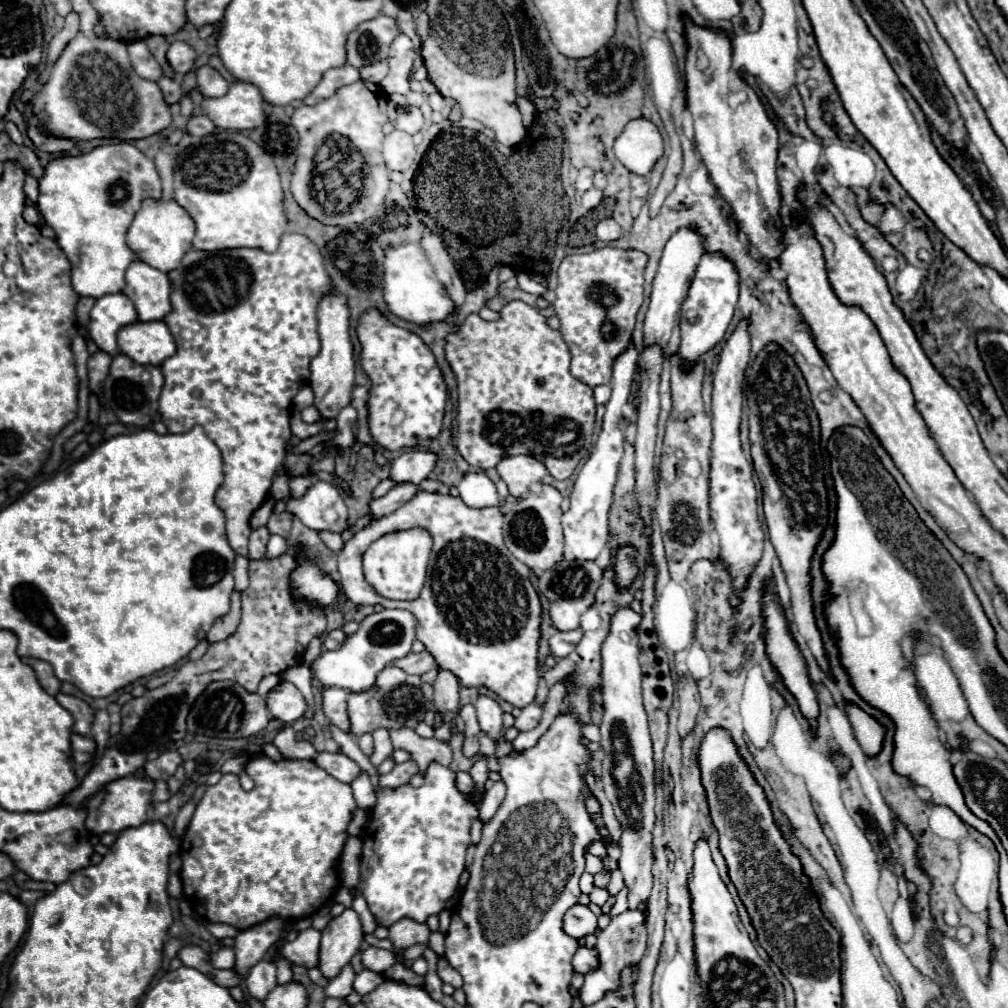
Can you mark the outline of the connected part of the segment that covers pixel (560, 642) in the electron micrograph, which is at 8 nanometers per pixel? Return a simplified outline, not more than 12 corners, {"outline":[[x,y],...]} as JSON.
{"outline":[[582,630],[556,632],[550,638],[550,652],[556,658],[576,648]]}

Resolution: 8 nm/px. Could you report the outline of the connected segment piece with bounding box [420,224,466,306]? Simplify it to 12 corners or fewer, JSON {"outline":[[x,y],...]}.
{"outline":[[426,224],[420,246],[434,264],[440,282],[456,306],[464,304],[466,288],[458,276],[442,236]]}

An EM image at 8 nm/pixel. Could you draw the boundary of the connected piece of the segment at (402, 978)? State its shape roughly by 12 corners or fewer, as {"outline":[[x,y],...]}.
{"outline":[[402,964],[386,970],[390,980],[414,984],[414,972]]}

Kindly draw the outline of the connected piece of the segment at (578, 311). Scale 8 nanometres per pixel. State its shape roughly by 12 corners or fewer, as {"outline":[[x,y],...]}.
{"outline":[[644,252],[566,256],[554,310],[590,388],[642,304]]}

